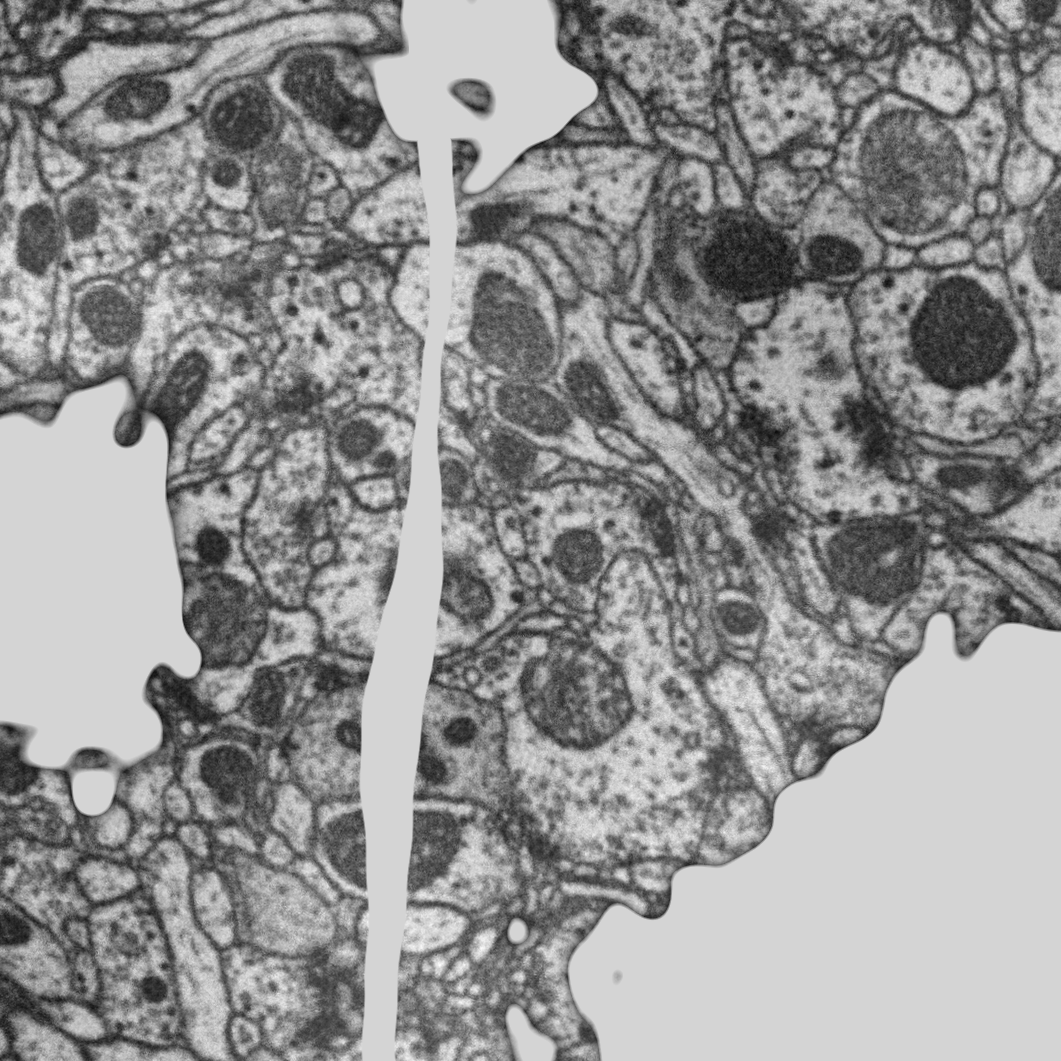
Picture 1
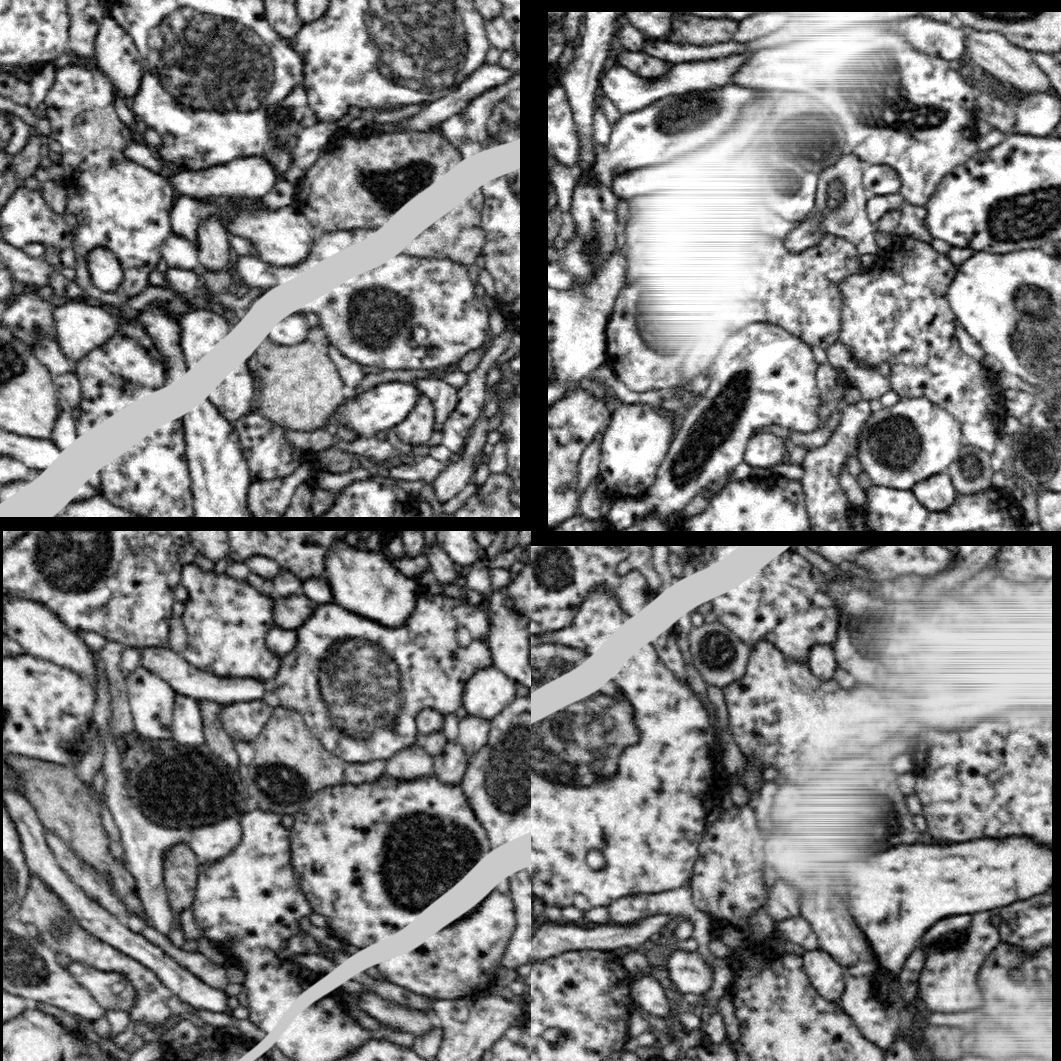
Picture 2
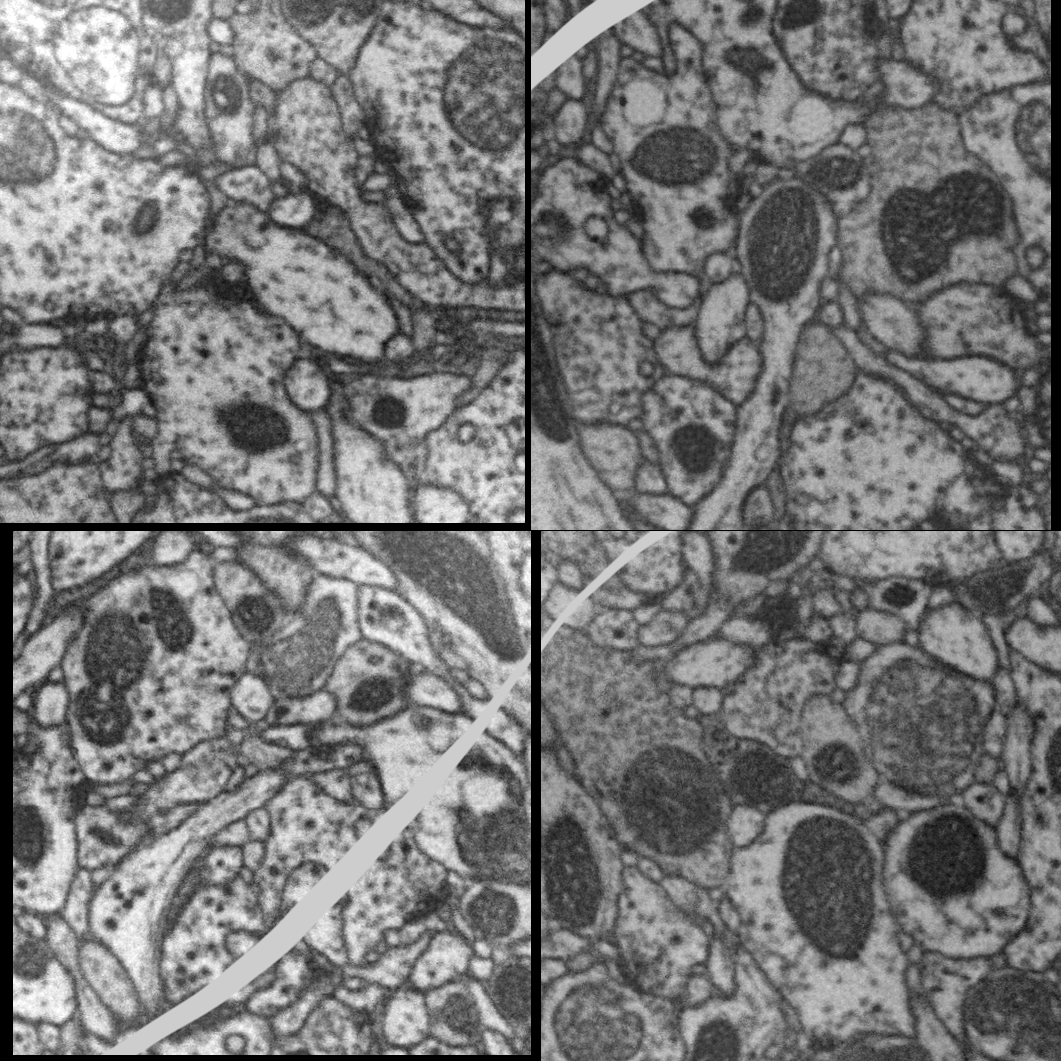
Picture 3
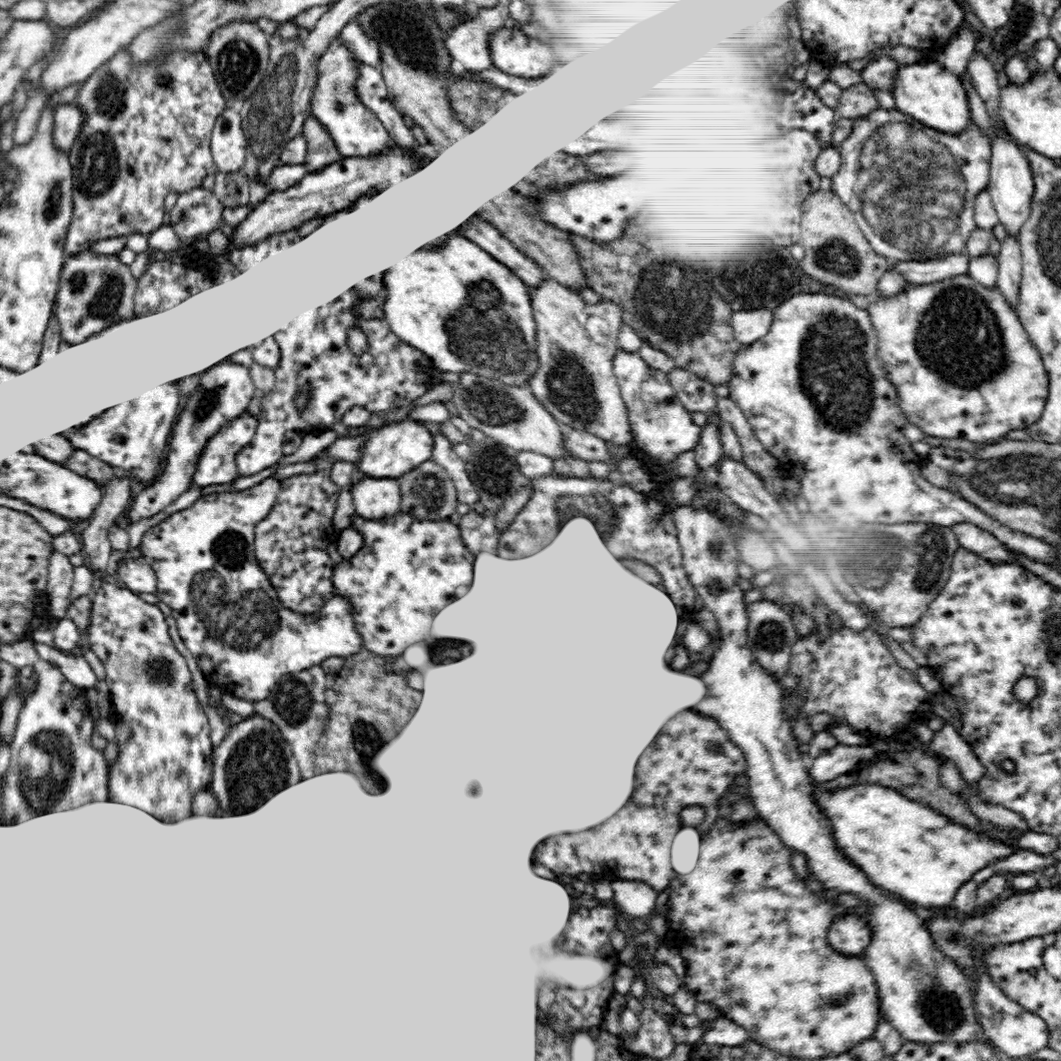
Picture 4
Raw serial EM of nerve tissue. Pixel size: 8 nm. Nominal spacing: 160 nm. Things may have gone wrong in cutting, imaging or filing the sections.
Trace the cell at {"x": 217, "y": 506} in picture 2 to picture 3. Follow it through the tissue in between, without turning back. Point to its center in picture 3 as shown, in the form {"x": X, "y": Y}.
{"x": 721, "y": 321}

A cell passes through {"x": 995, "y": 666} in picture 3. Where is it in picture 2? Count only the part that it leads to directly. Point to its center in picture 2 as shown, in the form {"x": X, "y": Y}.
{"x": 363, "y": 580}

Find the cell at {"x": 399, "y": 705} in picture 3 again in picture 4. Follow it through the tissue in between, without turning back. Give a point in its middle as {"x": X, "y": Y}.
{"x": 321, "y": 150}

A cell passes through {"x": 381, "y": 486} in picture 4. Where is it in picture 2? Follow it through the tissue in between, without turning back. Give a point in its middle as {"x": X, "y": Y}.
{"x": 936, "y": 494}

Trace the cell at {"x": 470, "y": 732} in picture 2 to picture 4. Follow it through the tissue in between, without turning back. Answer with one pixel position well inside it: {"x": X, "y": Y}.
{"x": 1010, "y": 259}

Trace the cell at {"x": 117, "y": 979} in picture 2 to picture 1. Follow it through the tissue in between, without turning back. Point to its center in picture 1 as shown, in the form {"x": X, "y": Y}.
{"x": 615, "y": 438}

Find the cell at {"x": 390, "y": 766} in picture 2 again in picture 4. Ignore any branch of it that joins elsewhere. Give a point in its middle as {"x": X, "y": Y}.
{"x": 926, "y": 272}

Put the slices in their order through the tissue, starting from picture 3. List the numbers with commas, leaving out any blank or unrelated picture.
3, 4, 1, 2

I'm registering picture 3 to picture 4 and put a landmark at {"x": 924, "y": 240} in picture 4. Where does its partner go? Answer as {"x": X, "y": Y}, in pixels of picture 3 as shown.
{"x": 929, "y": 767}

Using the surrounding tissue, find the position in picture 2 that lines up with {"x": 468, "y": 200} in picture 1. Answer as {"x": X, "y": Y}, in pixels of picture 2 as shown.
{"x": 992, "y": 198}

